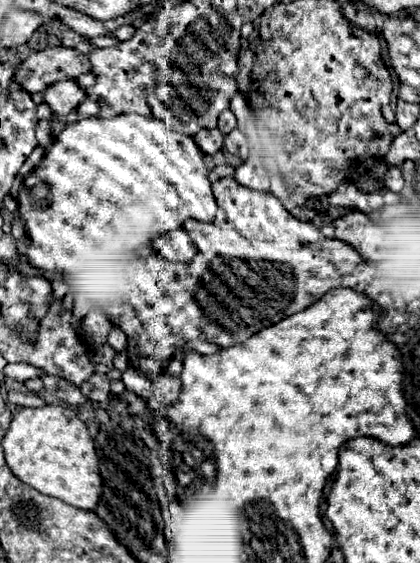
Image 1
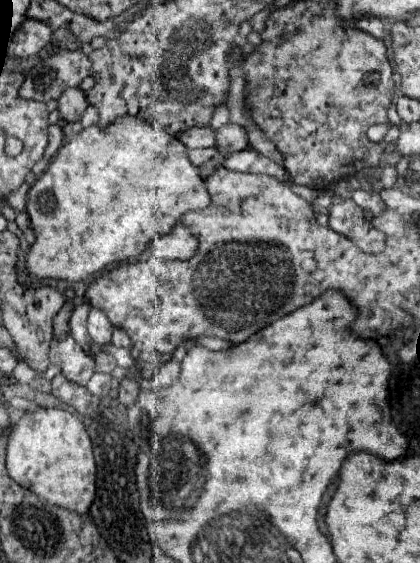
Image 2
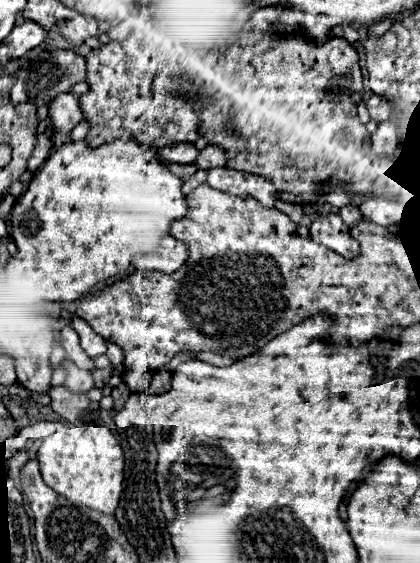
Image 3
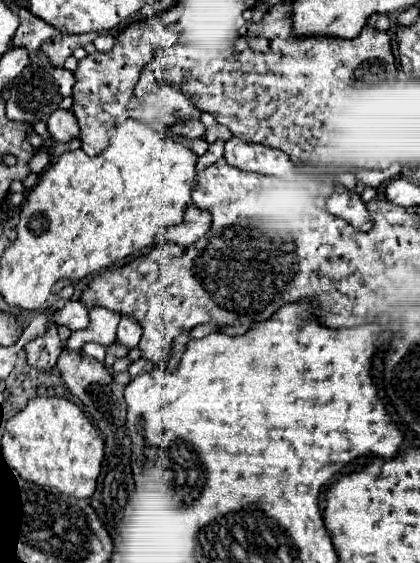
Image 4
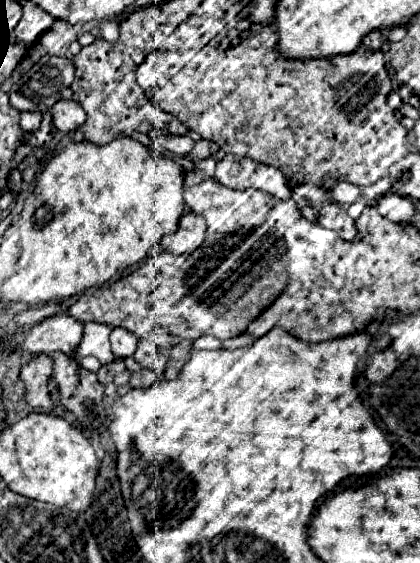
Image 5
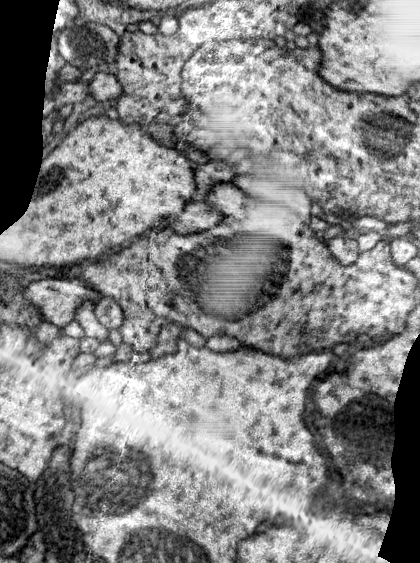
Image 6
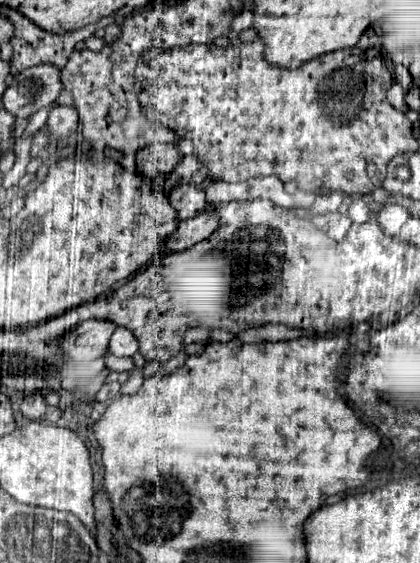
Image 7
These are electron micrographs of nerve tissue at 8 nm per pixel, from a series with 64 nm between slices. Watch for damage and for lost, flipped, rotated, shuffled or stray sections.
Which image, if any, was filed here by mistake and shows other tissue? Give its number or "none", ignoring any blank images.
none

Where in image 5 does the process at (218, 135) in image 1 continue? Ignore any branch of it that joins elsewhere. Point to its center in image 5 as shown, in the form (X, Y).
(178, 145)

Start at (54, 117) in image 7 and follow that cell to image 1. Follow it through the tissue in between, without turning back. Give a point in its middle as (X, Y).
(64, 97)

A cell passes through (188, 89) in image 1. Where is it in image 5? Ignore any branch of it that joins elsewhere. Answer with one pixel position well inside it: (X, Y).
(105, 86)

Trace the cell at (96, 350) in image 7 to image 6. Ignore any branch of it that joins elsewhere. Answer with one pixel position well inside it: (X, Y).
(60, 297)

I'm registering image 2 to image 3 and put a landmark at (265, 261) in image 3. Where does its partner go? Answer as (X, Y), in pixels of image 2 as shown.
(274, 242)

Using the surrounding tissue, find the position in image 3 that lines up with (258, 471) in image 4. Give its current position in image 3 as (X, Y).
(284, 480)

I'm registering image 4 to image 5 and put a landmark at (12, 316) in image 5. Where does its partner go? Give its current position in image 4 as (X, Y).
(6, 329)

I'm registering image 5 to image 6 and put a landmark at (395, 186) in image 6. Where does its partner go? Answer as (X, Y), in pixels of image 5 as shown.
(365, 145)

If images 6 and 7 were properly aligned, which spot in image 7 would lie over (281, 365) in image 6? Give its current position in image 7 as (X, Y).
(313, 348)

